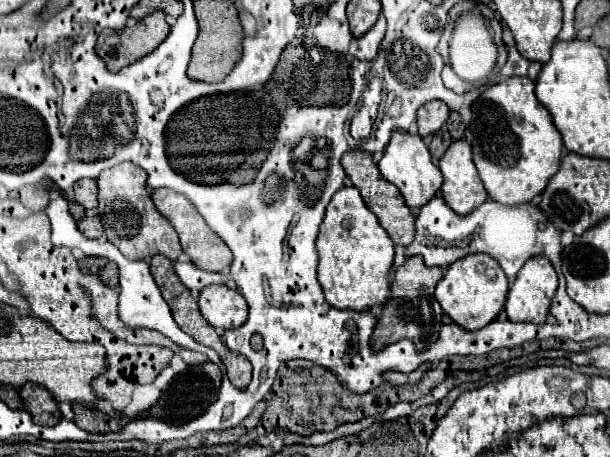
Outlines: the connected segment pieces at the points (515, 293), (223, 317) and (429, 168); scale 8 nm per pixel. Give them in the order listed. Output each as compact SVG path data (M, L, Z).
M530 257L518 271L504 311L510 321L544 323L558 287L558 277L546 257Z
M208 285L200 291L198 297L200 313L212 323L218 331L236 329L246 321L248 305L238 289L228 285Z
M396 129L392 133L392 137L384 149L384 155L378 161L378 169L386 181L390 181L398 187L400 195L406 199L406 205L412 209L428 203L442 185L442 173L432 163L432 155L430 155L424 139L420 135L412 135L408 131Z

